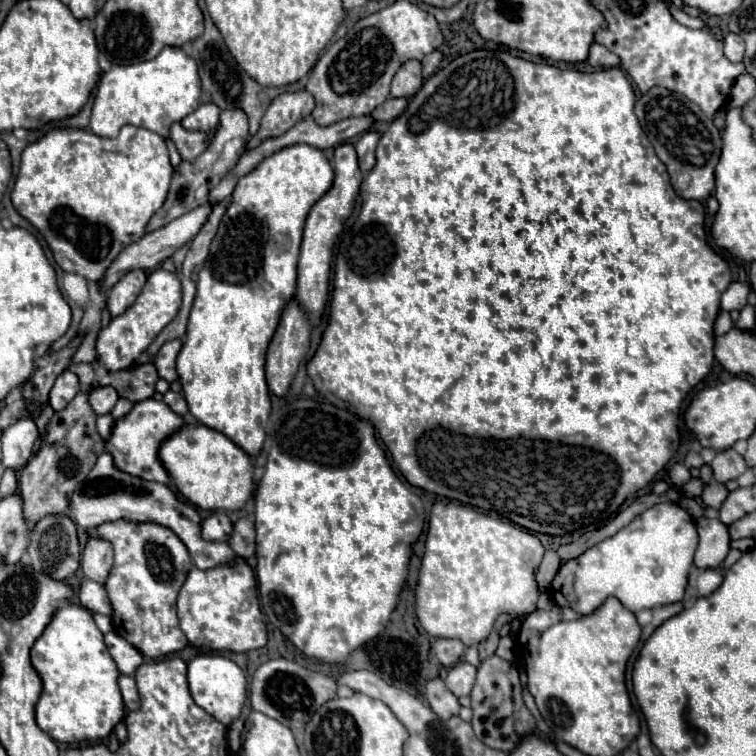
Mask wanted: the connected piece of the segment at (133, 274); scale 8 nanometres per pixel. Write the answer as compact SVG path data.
M129 271L129 275L123 275L113 285L113 289L109 291L109 299L107 299L111 317L121 315L135 301L135 297L139 295L139 291L145 285L145 279L147 279L145 271Z

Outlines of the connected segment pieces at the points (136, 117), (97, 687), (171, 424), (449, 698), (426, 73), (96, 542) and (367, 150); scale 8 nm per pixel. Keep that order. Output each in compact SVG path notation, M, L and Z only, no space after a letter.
M165 47L155 59L125 67L115 65L101 75L93 101L91 131L101 137L117 137L119 129L131 123L167 137L171 123L181 121L197 109L199 95L201 79L197 75L195 59L181 47Z
M65 603L61 605L41 637L31 647L31 665L39 673L43 681L43 693L37 701L37 725L55 741L59 743L75 743L75 741L103 741L111 729L123 719L125 707L121 699L121 691L117 685L119 669L111 659L103 633L97 629L91 611L81 605Z
M145 399L137 403L125 419L117 419L113 425L111 435L105 439L105 451L113 457L113 463L119 471L125 471L133 477L141 477L145 481L155 481L155 483L169 483L169 475L163 469L157 449L163 439L167 439L171 433L175 433L183 425L183 419L175 415L163 401L155 399Z
M431 679L425 687L425 697L429 707L441 717L441 719L449 719L453 715L459 715L459 701L457 697L445 687L445 683L441 679Z
M433 51L433 53L429 53L429 55L423 57L421 65L423 65L423 77L425 77L425 79L431 77L431 75L437 71L439 61L441 61L441 53L439 53L439 51Z
M89 537L87 547L83 551L83 557L81 557L83 575L97 581L97 583L105 583L111 567L113 567L113 547L111 547L111 543L103 541L103 539Z
M369 129L355 143L355 149L357 149L357 155L359 155L359 167L361 167L363 173L367 173L375 165L375 147L377 147L379 137L381 135L375 129Z

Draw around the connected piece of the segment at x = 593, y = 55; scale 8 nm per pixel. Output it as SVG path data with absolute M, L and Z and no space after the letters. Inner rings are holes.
M591 43L587 63L591 67L617 67L619 65L619 57L613 55L609 49L601 47L599 43Z

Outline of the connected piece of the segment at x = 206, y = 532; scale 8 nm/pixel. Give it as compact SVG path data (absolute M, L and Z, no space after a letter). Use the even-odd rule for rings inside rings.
M221 511L209 515L207 519L203 519L201 523L201 537L205 541L227 541L227 535L231 533L233 523L229 521L229 517Z

